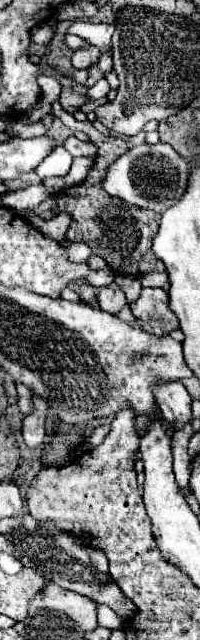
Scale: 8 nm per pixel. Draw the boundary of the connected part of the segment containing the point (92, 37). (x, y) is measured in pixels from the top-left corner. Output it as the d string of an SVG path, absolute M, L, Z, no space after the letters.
M77 21L68 29L68 34L80 35L90 45L100 49L98 67L102 69L102 73L112 69L112 53L110 53L110 37L112 37L112 33L114 33L114 25L112 23L94 25L94 23L86 21Z

